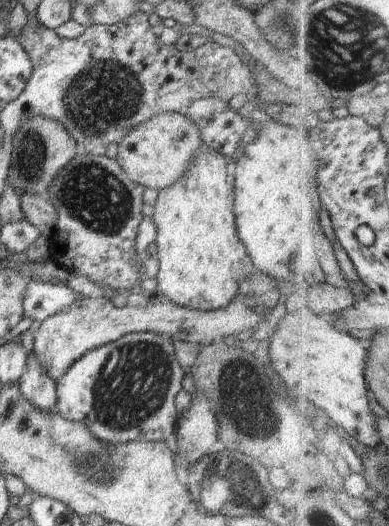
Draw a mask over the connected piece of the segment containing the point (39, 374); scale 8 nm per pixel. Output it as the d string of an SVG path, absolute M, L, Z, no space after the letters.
M30 352L25 363L25 373L19 377L18 388L23 397L43 413L56 411L56 382L48 375L39 359Z

